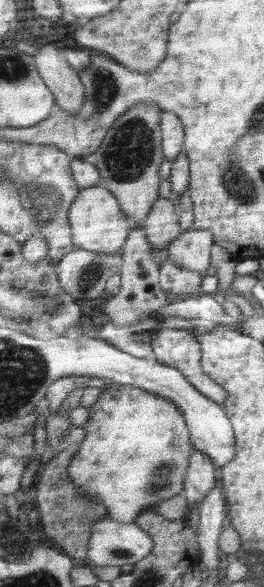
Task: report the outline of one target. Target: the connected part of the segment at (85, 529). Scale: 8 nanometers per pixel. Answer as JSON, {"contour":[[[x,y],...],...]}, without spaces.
{"contour":[[[84,442],[70,445],[56,458],[52,459],[42,473],[38,485],[40,518],[47,542],[73,558],[89,556],[89,551],[92,550],[94,526],[96,526],[96,522],[100,522],[109,516],[106,506],[94,503],[89,497],[85,496],[84,492],[80,492],[80,488],[72,482],[70,463],[72,463],[72,459],[78,453],[82,443]]]}

